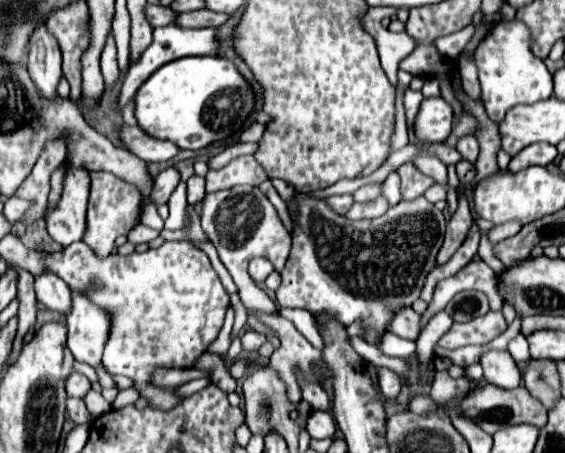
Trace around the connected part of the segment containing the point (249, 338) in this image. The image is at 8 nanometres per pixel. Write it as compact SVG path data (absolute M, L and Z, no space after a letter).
M247 330L243 336L241 336L241 346L243 346L243 352L247 354L253 354L261 348L261 344L265 342L267 338L255 330Z

